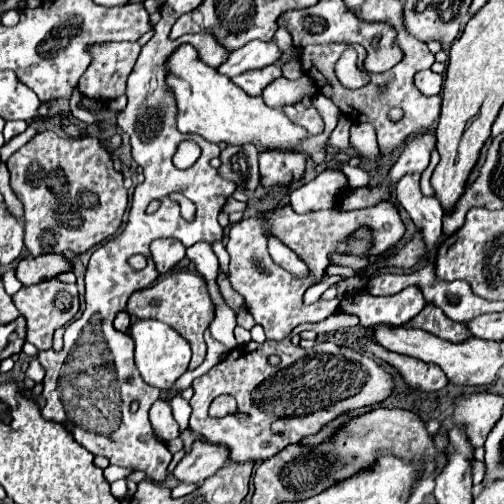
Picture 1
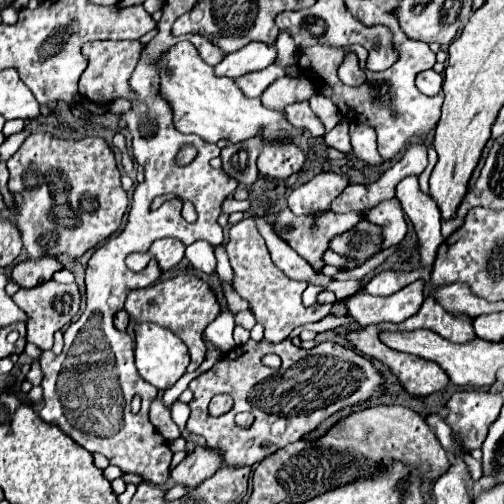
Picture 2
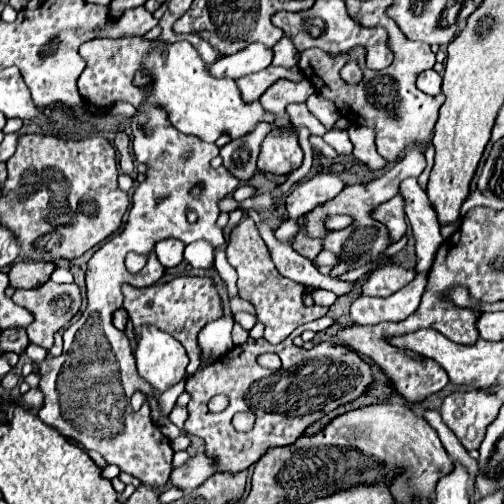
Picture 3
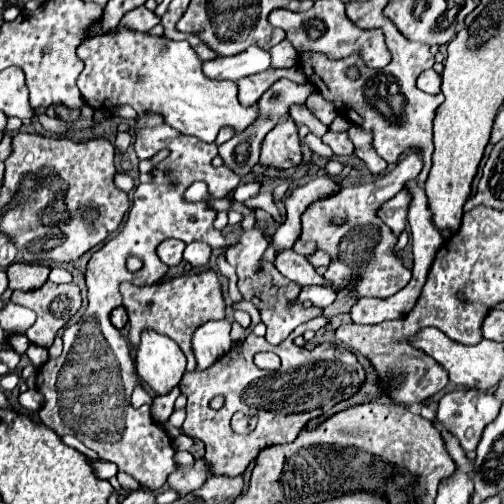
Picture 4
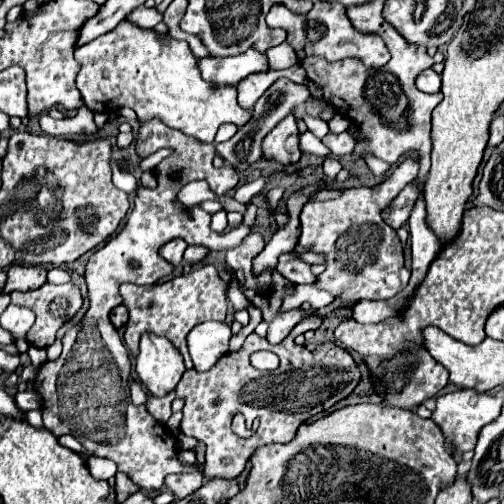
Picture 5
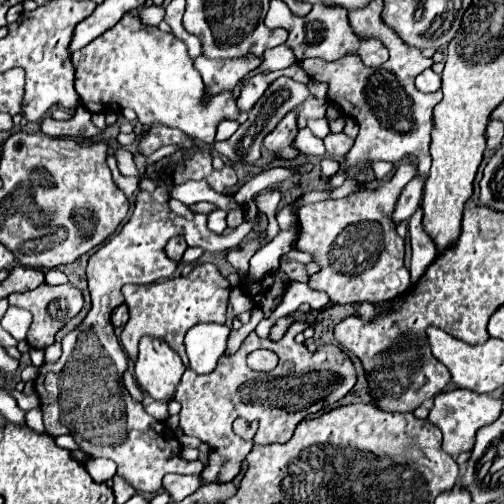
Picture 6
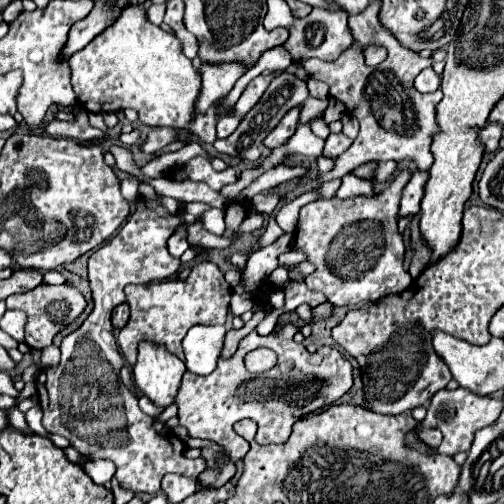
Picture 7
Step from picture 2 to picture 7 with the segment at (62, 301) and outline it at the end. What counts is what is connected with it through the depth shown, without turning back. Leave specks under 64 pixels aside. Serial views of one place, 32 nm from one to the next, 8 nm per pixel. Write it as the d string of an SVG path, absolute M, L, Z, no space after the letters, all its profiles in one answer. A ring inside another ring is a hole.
M40 284L30 292L24 294L12 294L6 298L8 308L18 308L28 314L28 324L26 324L26 344L34 350L42 350L52 344L52 338L70 322L74 322L82 310L86 308L84 296L70 284L62 286L50 286L50 284Z

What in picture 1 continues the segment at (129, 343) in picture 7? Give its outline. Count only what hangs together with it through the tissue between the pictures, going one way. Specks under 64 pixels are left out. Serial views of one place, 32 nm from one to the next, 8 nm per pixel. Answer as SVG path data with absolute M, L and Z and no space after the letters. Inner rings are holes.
M174 272L170 276L160 278L156 284L138 290L128 300L128 314L136 318L154 318L160 322L170 324L174 330L178 330L192 346L192 362L190 370L200 366L206 356L206 344L204 344L204 330L214 318L214 304L206 290L206 280L200 274L192 272Z

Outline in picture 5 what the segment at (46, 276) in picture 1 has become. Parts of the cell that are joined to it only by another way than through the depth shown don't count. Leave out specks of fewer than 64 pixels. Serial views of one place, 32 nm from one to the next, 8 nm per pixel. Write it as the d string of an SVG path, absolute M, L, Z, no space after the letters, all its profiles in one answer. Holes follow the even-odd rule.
M12 264L8 268L8 282L4 288L6 292L26 292L26 290L34 290L40 288L46 282L46 274L48 270L44 266L24 266L24 264Z

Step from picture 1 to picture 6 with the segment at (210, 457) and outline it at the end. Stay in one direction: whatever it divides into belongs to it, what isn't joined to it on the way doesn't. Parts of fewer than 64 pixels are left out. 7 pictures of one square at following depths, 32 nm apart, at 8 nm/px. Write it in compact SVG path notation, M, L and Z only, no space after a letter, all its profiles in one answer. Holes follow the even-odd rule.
M170 474L164 476L164 488L168 490L174 502L184 500L192 492L196 492L200 486L202 486L200 476L170 476Z

